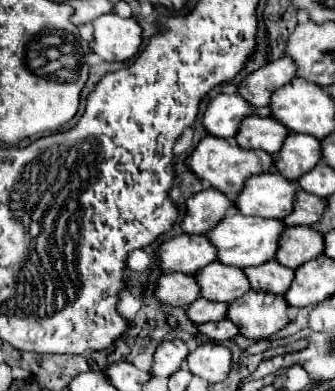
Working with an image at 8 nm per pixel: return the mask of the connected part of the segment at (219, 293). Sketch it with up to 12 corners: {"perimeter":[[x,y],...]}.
{"perimeter":[[212,262],[194,274],[200,296],[232,302],[248,292],[242,268]]}

